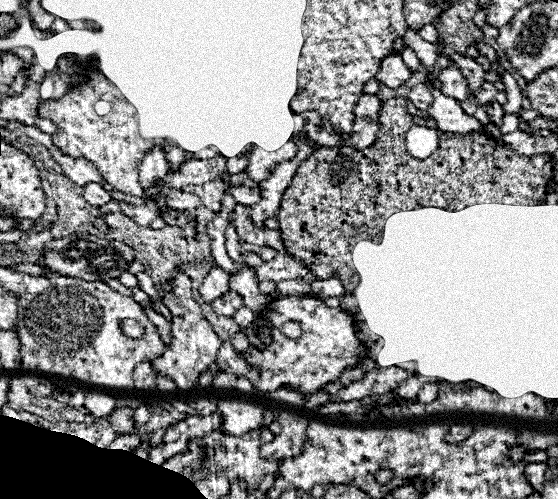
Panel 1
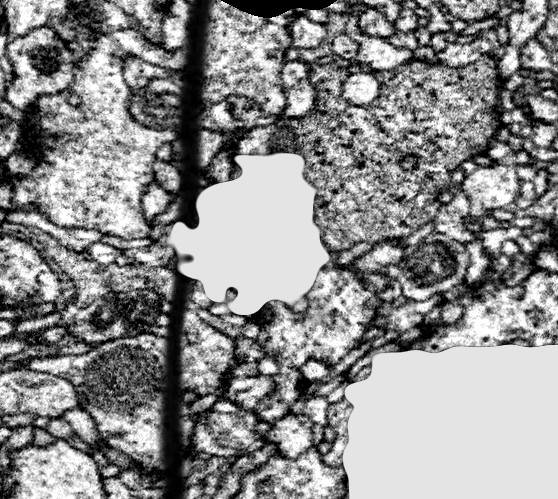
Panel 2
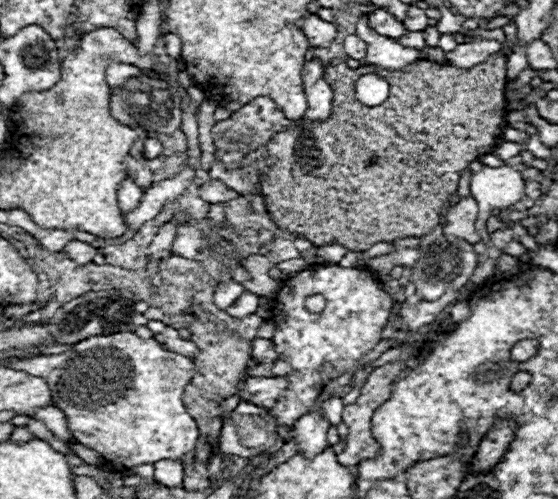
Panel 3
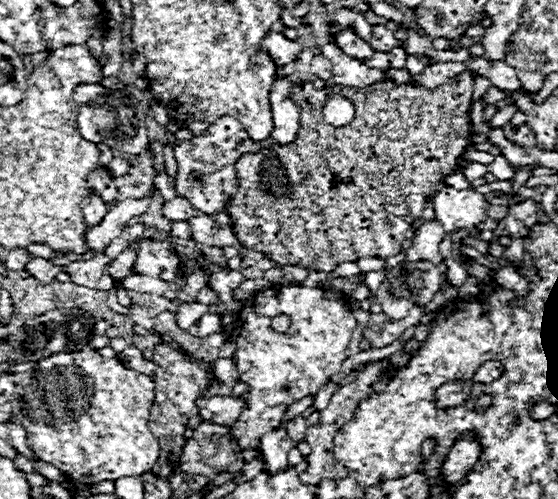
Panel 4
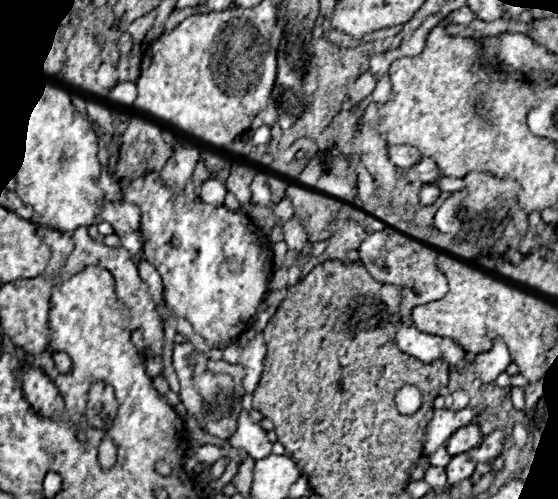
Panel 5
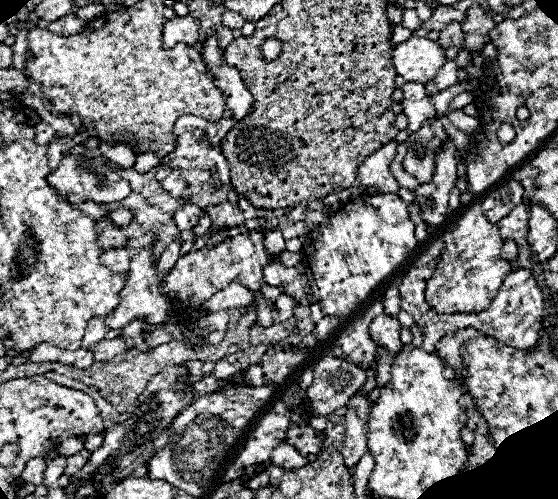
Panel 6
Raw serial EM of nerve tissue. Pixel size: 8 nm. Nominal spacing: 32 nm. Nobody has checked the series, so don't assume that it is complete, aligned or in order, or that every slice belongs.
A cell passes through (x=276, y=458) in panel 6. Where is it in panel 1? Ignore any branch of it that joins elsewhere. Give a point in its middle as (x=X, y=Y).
(x=96, y=403)

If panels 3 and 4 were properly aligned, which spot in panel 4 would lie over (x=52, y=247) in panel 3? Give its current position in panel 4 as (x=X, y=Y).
(x=16, y=264)

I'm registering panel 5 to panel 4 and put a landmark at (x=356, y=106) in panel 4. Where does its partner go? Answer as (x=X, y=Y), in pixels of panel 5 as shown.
(x=406, y=418)

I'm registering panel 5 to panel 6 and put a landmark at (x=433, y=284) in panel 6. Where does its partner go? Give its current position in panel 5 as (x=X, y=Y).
(x=108, y=287)

